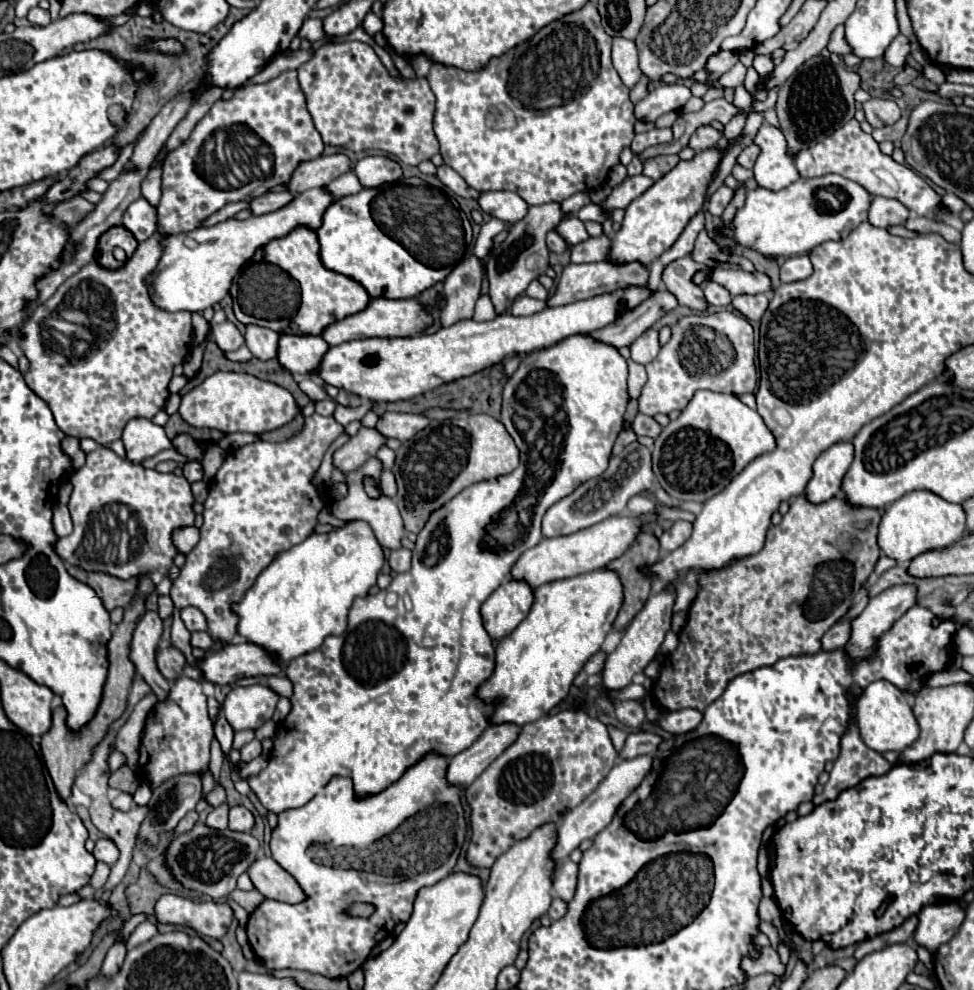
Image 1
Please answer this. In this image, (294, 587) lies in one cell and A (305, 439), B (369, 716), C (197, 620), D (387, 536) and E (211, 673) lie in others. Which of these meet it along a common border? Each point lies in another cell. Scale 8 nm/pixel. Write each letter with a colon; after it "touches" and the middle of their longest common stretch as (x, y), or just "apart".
A: touches (255, 581)
B: touches (331, 635)
C: apart
D: touches (370, 527)
E: touches (266, 650)

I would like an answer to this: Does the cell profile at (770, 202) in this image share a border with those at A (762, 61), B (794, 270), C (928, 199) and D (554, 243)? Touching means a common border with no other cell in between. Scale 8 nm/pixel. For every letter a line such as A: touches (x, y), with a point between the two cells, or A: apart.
A: apart
B: touches (794, 254)
C: touches (841, 176)
D: apart

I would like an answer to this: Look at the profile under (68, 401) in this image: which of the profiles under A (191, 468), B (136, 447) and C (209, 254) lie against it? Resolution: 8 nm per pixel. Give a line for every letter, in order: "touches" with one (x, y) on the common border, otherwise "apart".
A: apart
B: touches (131, 419)
C: touches (149, 289)

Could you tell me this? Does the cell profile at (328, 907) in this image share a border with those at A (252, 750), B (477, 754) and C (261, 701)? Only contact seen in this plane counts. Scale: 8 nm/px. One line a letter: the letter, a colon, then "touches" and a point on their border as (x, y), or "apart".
A: apart
B: touches (446, 778)
C: apart

